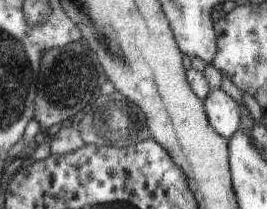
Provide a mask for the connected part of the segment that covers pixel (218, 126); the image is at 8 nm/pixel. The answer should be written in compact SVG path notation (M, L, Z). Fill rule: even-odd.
M214 89L204 97L205 115L210 126L219 135L229 140L230 135L240 125L240 109L236 102L221 89Z

